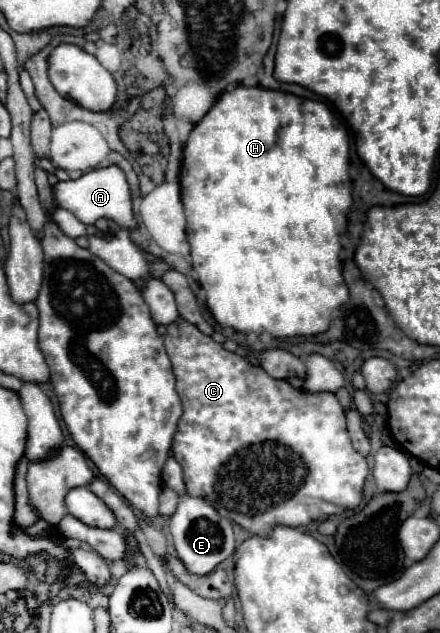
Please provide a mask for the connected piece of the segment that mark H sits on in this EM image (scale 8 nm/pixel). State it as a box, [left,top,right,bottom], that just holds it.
[179,86,353,338]

